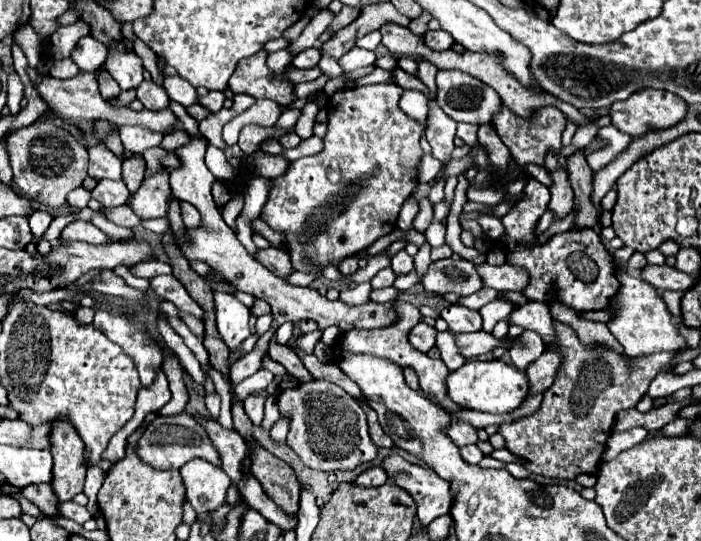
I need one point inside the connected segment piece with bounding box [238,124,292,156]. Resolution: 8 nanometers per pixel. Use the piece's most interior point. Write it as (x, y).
(251, 136)

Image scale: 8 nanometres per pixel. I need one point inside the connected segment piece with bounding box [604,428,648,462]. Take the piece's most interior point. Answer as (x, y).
(619, 441)

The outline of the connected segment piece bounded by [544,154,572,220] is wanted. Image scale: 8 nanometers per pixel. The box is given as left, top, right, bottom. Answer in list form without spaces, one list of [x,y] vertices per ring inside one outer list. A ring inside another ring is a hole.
[[[548,154],[548,160],[544,166],[552,170],[550,176],[554,180],[554,186],[550,188],[552,200],[548,204],[548,210],[554,212],[556,220],[562,220],[572,212],[572,188],[568,188],[568,172],[558,170],[558,156],[552,156],[552,154]]]

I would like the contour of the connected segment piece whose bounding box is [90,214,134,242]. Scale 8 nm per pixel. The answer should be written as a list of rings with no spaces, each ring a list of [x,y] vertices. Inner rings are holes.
[[[96,214],[90,222],[92,222],[96,228],[100,228],[102,232],[106,232],[110,238],[114,238],[116,242],[120,242],[120,240],[132,240],[132,236],[134,236],[132,230],[128,230],[128,228],[120,228],[120,226],[108,222],[106,218],[102,218],[100,214]]]

